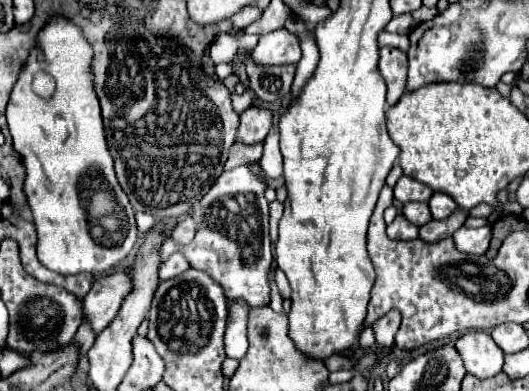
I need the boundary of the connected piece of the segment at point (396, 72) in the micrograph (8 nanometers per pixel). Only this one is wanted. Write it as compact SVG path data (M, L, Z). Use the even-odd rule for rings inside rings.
M383 47L379 51L379 73L387 83L387 103L395 105L405 93L407 83L407 55L395 47Z

